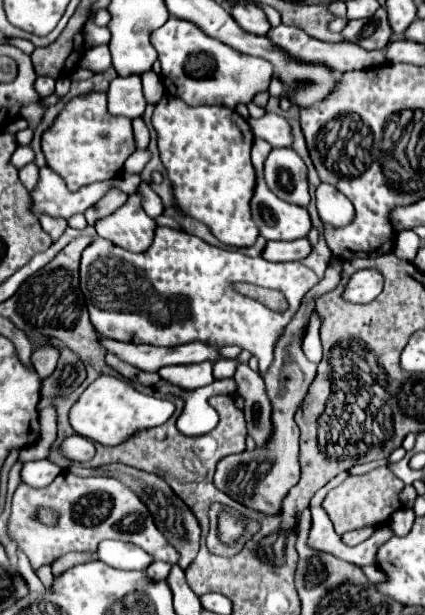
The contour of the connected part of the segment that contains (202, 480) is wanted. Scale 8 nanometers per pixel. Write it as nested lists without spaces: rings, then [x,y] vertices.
[[[225,394],[209,398],[209,404],[219,414],[219,424],[209,434],[203,434],[197,438],[189,438],[189,436],[183,436],[177,432],[175,420],[183,408],[183,401],[177,397],[170,400],[176,409],[173,416],[163,426],[155,428],[157,432],[161,432],[161,436],[155,436],[153,430],[141,430],[139,434],[133,434],[127,442],[121,442],[119,446],[95,446],[97,448],[95,458],[85,462],[83,466],[95,468],[95,466],[111,464],[111,462],[121,462],[121,464],[129,464],[133,468],[143,468],[147,472],[161,476],[171,486],[171,490],[189,506],[193,516],[199,520],[199,526],[201,526],[201,514],[207,514],[209,504],[213,504],[213,502],[227,504],[227,508],[233,508],[239,514],[249,514],[251,510],[247,510],[241,504],[237,504],[235,500],[231,500],[227,494],[217,490],[213,484],[215,464],[221,458],[239,452],[239,430],[245,430],[245,418],[243,418],[243,412],[235,405],[235,396]]]

